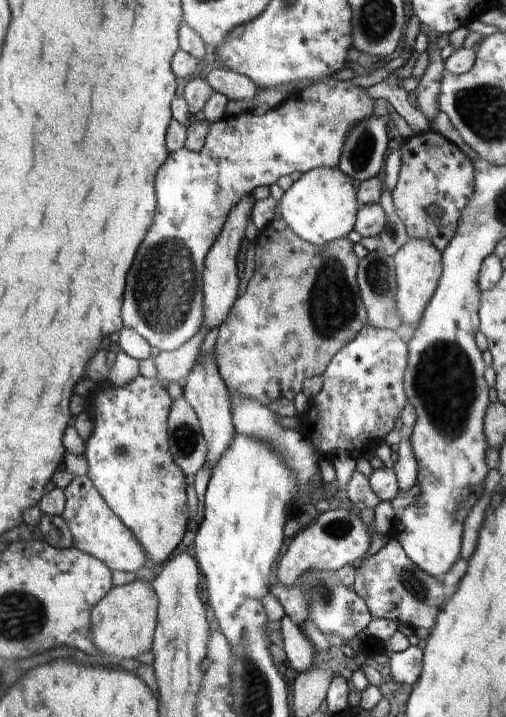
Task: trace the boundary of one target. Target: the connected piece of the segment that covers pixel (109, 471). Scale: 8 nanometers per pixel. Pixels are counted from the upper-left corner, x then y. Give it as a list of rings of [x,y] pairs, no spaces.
[[[136,375],[127,385],[104,386],[91,391],[92,402],[86,402],[86,410],[92,408],[93,431],[85,441],[83,455],[88,463],[86,476],[91,479],[108,506],[135,534],[143,546],[147,560],[153,566],[163,565],[174,555],[174,550],[189,540],[186,525],[188,518],[188,498],[186,497],[186,475],[174,462],[167,437],[168,415],[173,399],[162,387],[160,379]]]

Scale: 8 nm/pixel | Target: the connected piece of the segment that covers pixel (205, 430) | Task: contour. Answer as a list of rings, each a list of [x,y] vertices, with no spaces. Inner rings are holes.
[[[214,351],[203,355],[199,354],[196,362],[191,366],[190,374],[185,379],[186,385],[183,388],[183,397],[197,414],[203,437],[207,442],[206,461],[209,460],[213,467],[216,461],[219,461],[220,455],[228,448],[228,443],[236,432],[231,421],[231,396],[220,376]]]

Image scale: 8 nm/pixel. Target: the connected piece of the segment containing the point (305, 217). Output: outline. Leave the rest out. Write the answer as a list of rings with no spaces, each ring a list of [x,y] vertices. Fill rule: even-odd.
[[[320,167],[309,170],[284,191],[278,201],[278,218],[285,220],[303,241],[323,247],[337,238],[346,237],[355,228],[355,218],[360,208],[352,179],[338,167]]]

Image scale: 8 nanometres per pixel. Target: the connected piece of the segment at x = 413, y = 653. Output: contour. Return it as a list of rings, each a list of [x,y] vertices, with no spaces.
[[[410,645],[402,652],[393,653],[389,661],[391,675],[407,685],[415,685],[421,675],[423,665],[423,650],[418,645]]]

